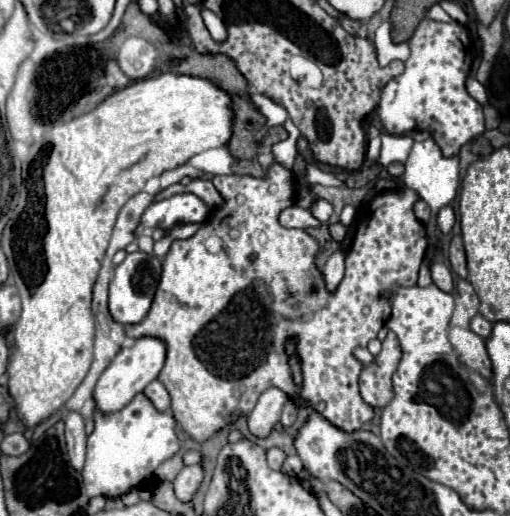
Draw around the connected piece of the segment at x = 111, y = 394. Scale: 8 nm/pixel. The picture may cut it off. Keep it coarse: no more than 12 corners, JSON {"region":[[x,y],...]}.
{"region":[[139,337],[97,381],[97,409],[115,413],[157,379],[167,347]]}

